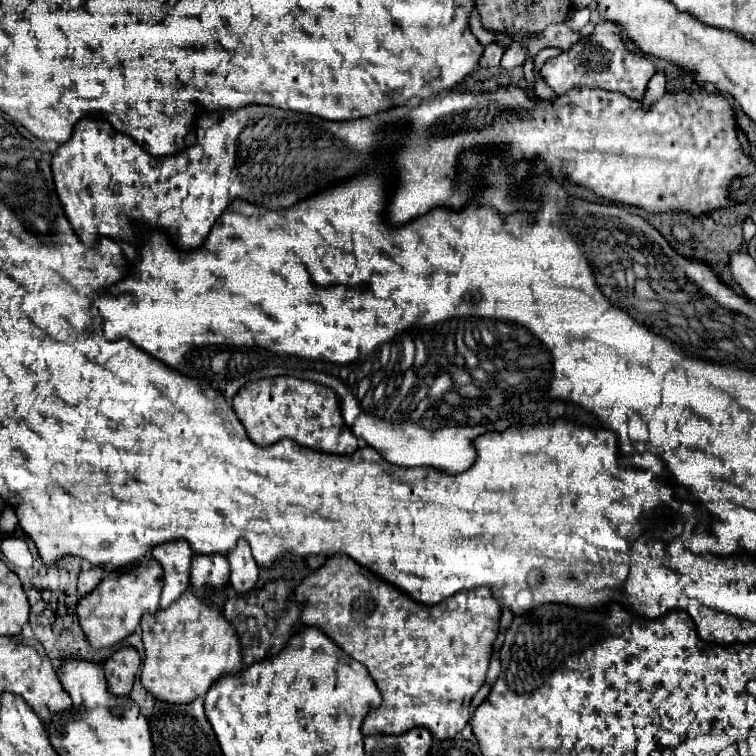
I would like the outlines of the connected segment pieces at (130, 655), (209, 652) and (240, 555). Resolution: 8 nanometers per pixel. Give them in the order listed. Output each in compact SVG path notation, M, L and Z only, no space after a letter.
M123 647L123 649L115 651L103 663L103 671L105 671L105 679L109 683L109 691L113 695L129 695L139 665L141 665L139 653L133 647Z
M187 589L169 609L157 611L155 615L145 615L141 619L143 629L143 647L145 659L141 669L141 685L149 691L155 699L171 705L187 705L197 697L205 697L209 687L225 675L237 675L243 669L241 661L241 645L239 637L233 631L231 623L223 617L223 609L207 605L203 599L195 597L191 589Z
M239 541L237 549L227 555L227 561L231 565L231 587L241 595L249 593L255 587L259 575L259 567L253 561L249 545L245 545L245 541Z

